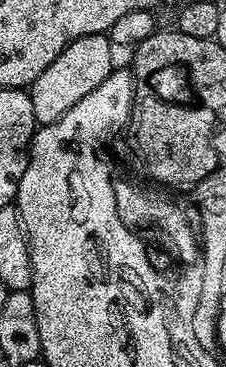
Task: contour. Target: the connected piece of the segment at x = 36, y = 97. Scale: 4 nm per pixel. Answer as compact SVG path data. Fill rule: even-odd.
M103 32L75 38L75 42L68 44L59 58L55 58L55 62L51 62L51 66L47 66L47 70L43 70L43 74L39 74L39 78L35 78L28 89L38 125L50 124L63 118L63 114L67 114L67 110L71 110L79 98L87 98L95 86L102 84L115 70L113 52L115 53L115 45Z

